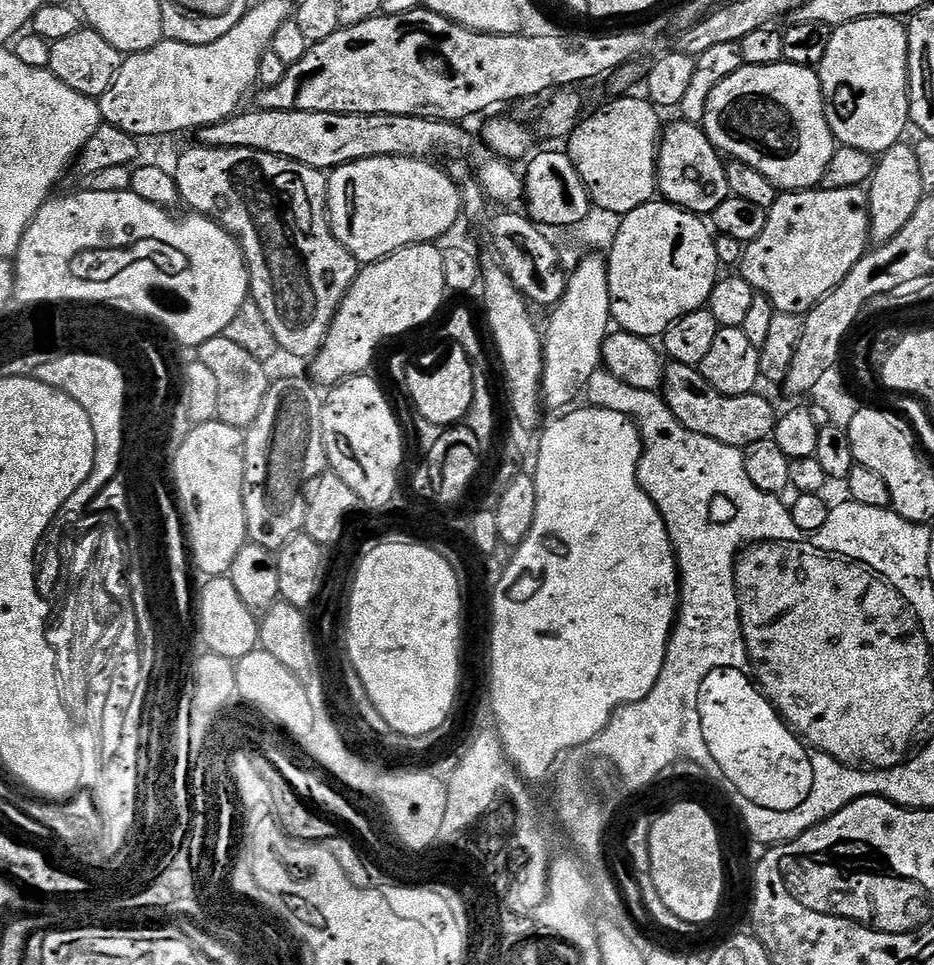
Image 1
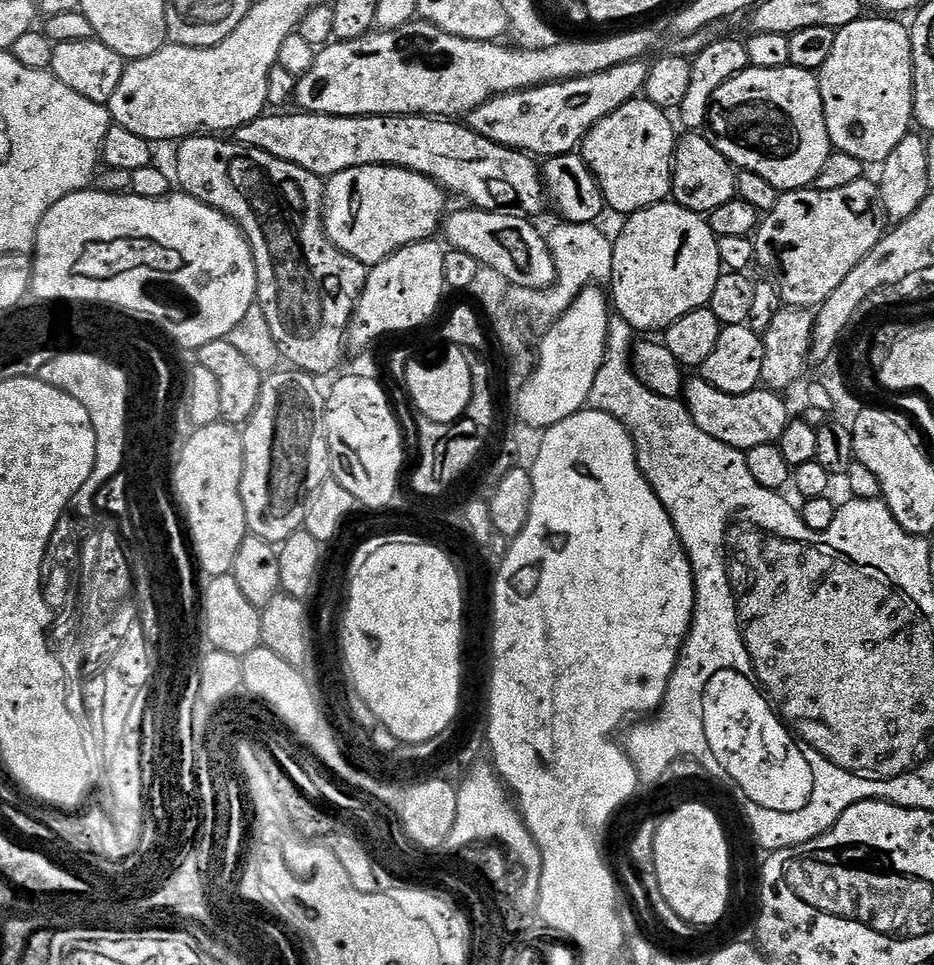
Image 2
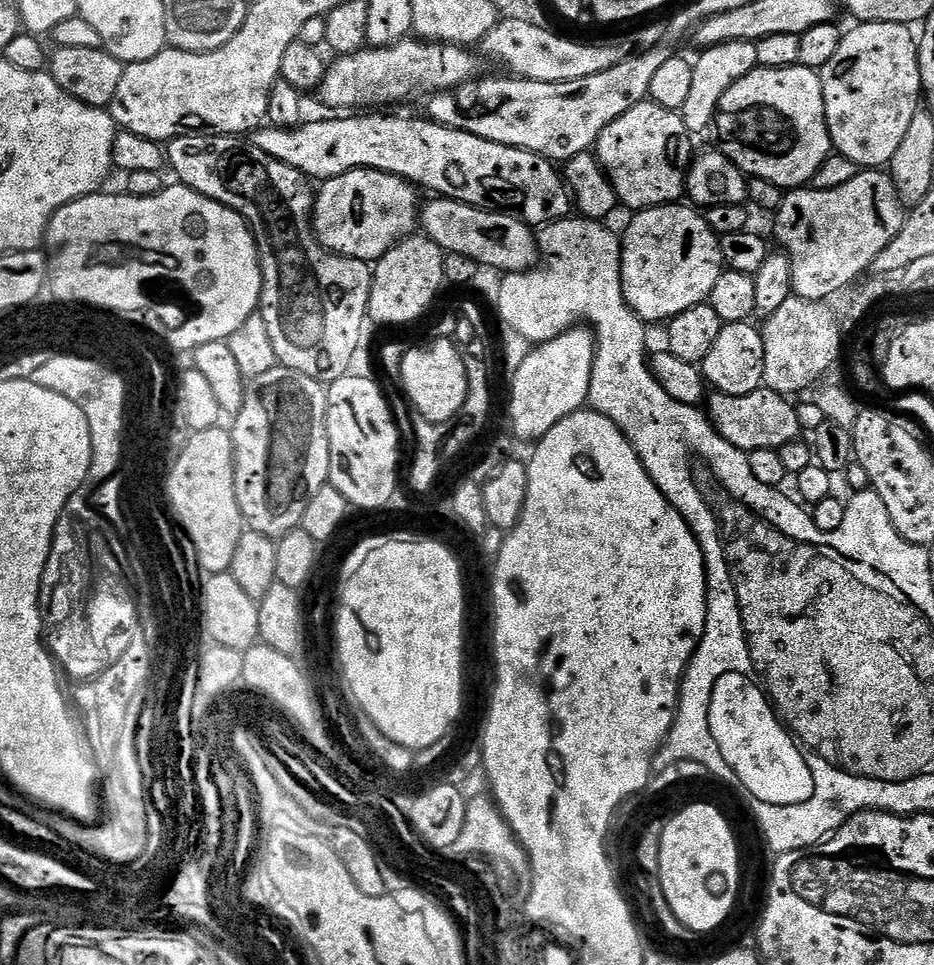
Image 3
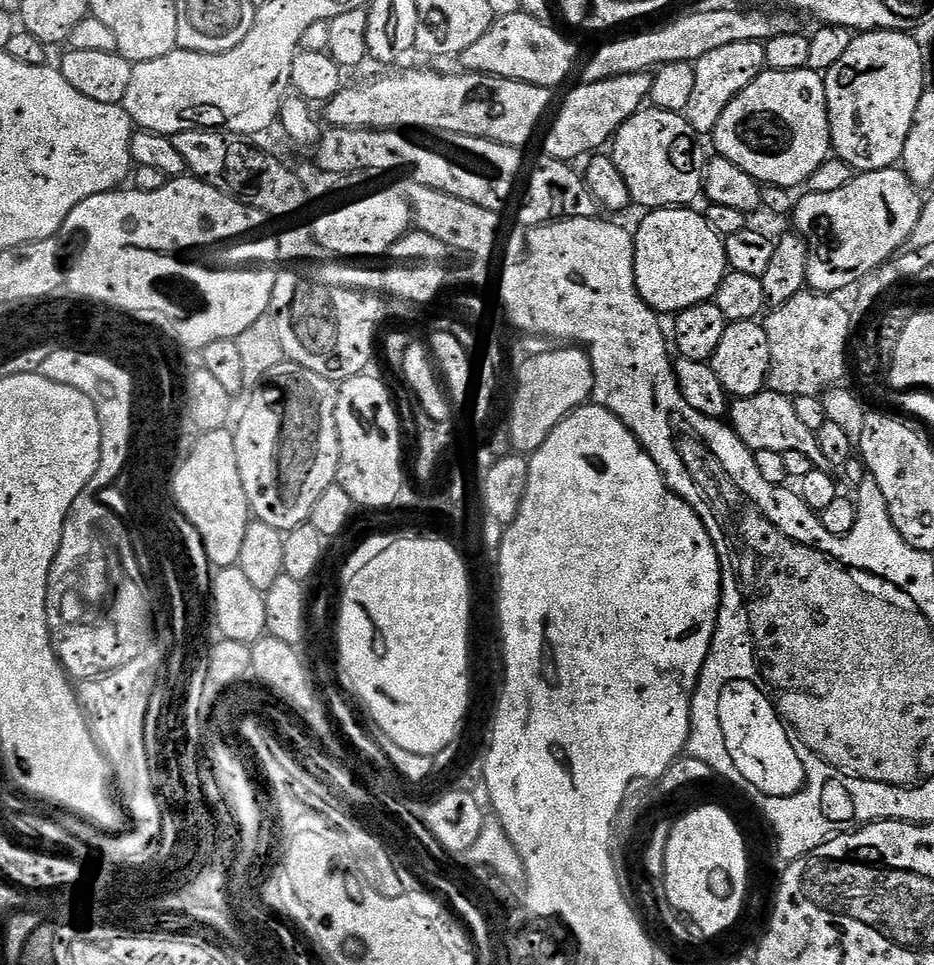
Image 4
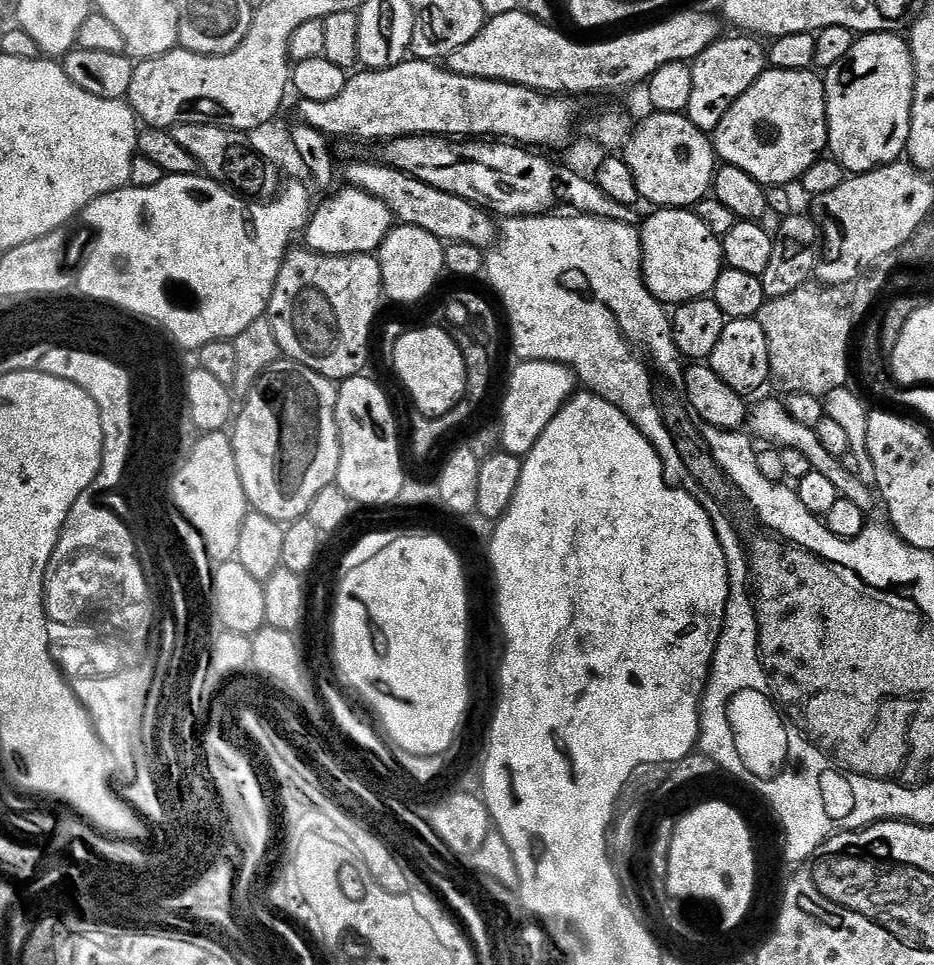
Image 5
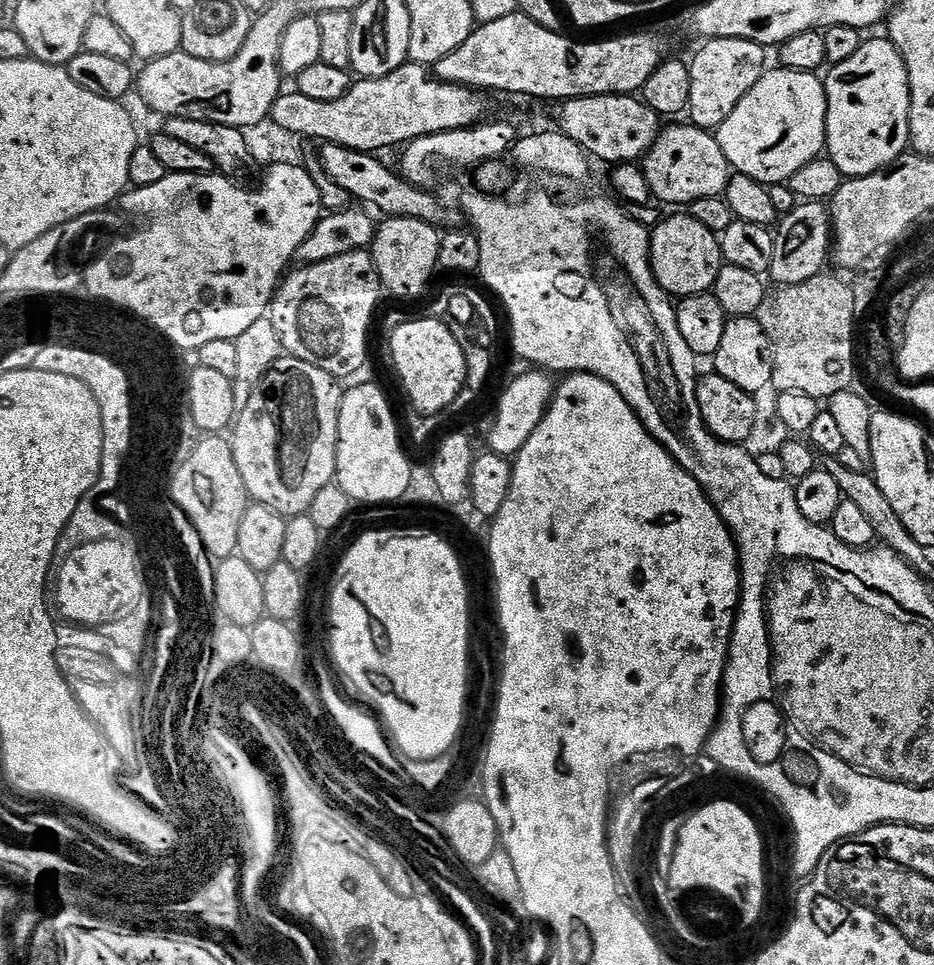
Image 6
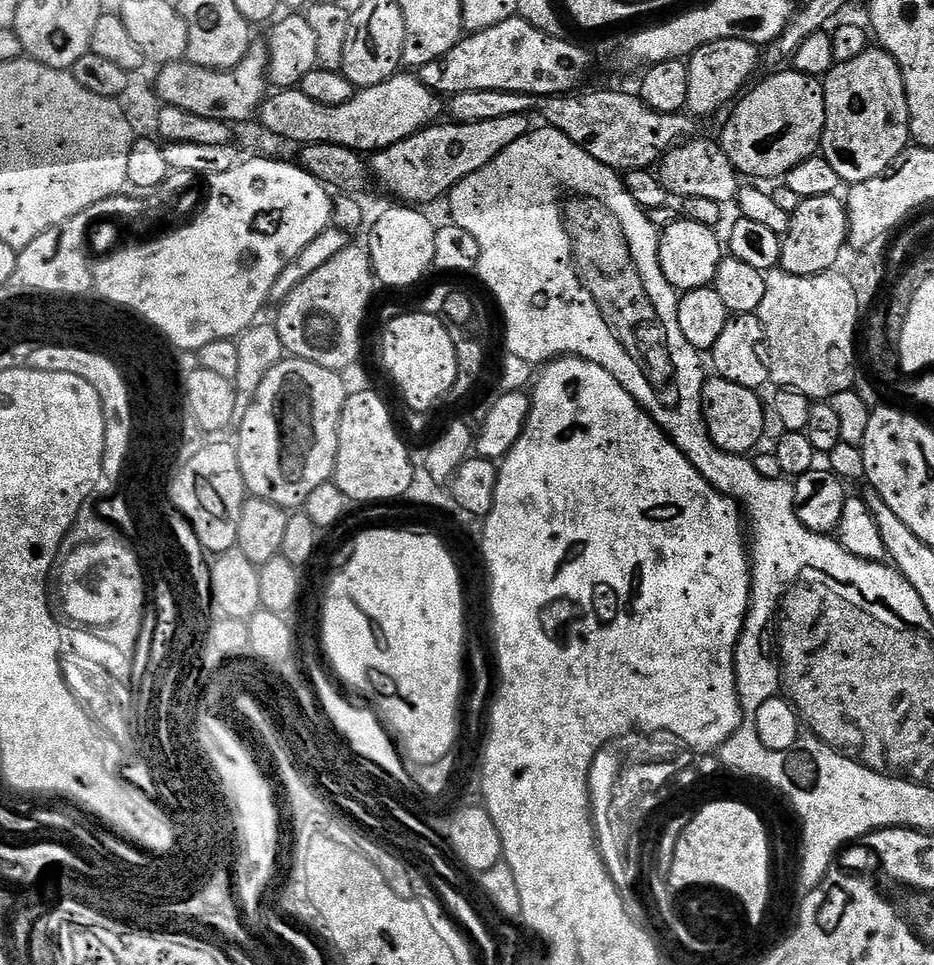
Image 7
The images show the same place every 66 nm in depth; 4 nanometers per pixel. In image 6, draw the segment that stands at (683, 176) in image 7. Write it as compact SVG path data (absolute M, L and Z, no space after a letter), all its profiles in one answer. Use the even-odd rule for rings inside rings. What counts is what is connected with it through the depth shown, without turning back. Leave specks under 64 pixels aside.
M691 122L669 124L672 124L669 128L668 125L661 127L659 136L642 161L646 182L650 182L653 197L661 205L687 206L698 202L698 198L723 196L728 185L730 165L715 135L709 129L697 128Z

